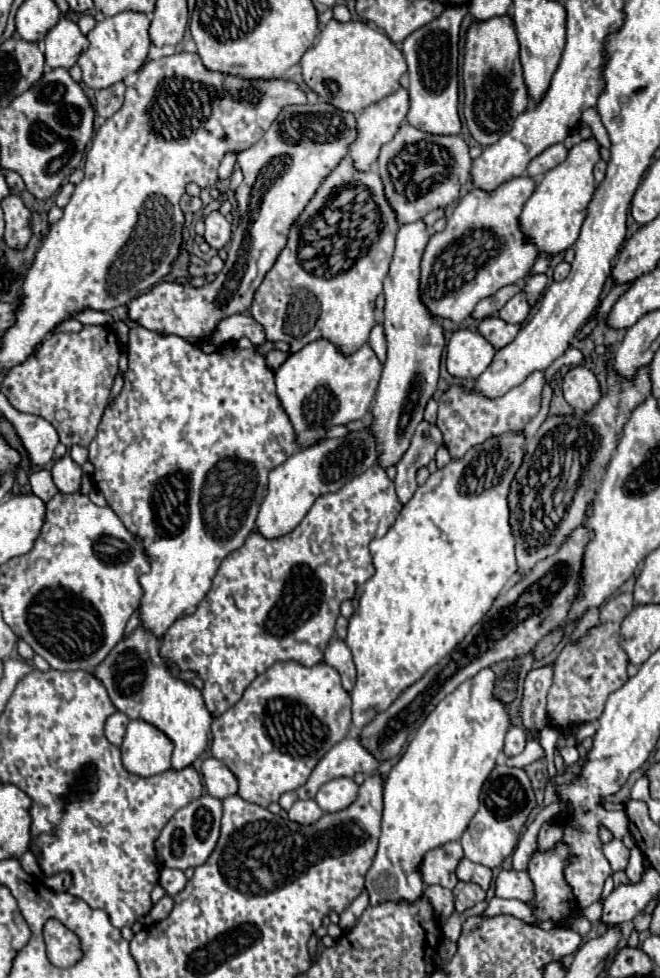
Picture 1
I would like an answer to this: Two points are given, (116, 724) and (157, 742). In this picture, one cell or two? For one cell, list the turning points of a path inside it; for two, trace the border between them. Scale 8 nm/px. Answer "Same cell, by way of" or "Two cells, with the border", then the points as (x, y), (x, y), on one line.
Two cells, with the border (120, 747), (123, 742), (123, 737), (127, 725), (130, 723), (130, 719)

